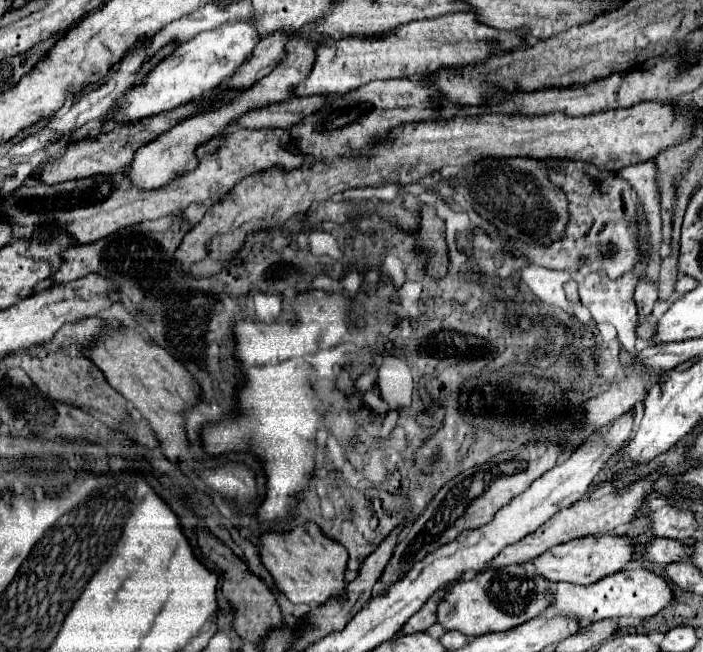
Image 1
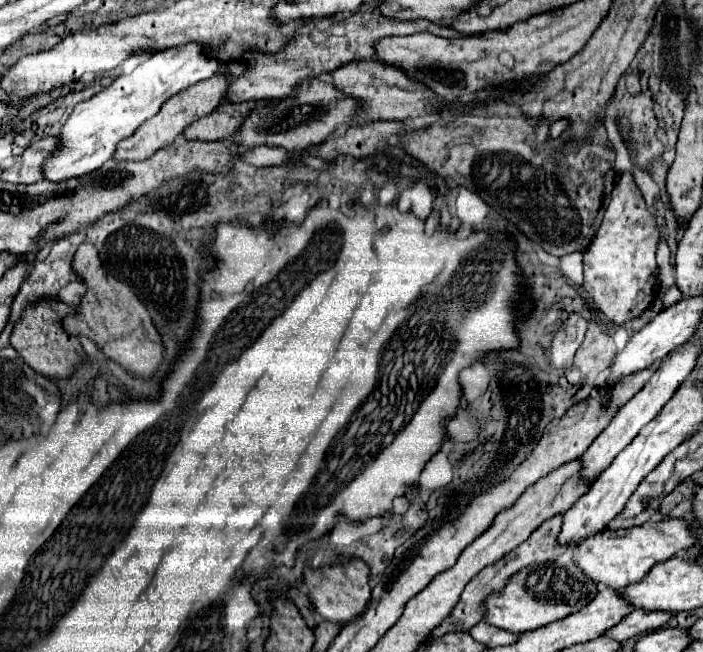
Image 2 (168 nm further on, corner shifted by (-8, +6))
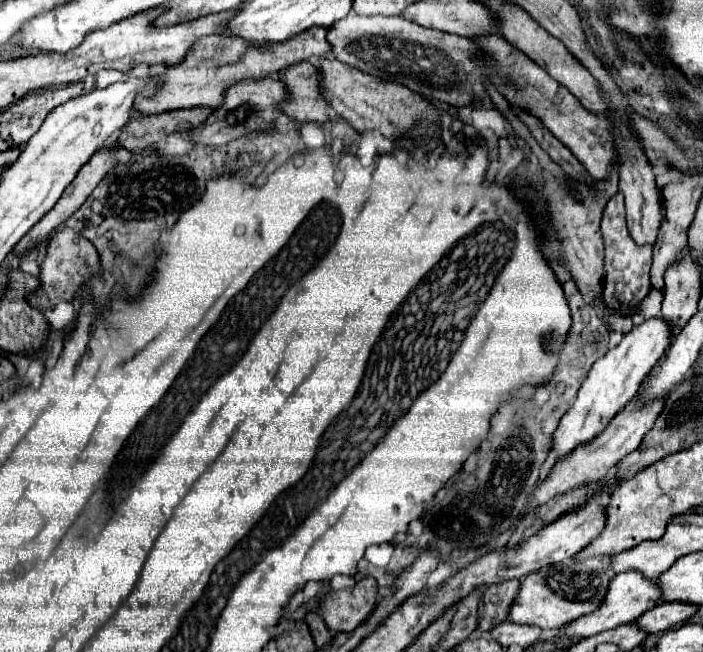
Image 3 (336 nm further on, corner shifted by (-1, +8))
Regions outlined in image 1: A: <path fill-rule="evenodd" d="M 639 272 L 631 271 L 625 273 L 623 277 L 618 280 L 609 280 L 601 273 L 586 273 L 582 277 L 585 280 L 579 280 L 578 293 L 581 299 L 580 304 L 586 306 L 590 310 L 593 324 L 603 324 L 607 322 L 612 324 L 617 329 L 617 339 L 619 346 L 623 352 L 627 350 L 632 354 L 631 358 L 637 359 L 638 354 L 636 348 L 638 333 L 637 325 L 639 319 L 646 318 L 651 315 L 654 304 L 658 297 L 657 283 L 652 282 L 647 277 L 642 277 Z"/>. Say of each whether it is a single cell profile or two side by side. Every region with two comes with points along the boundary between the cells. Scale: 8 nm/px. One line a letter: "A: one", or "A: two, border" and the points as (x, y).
A: two, border (641, 276), (632, 291), (632, 298), (637, 309), (636, 312), (640, 318)

